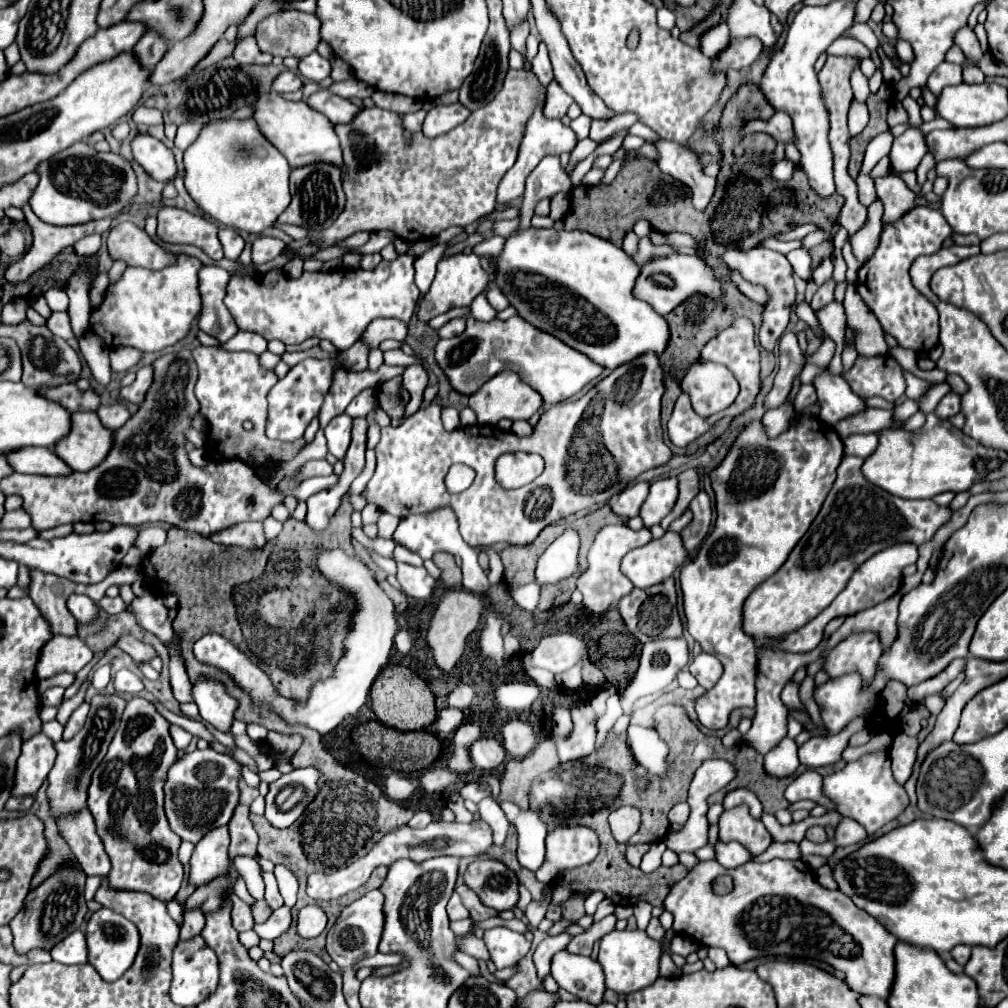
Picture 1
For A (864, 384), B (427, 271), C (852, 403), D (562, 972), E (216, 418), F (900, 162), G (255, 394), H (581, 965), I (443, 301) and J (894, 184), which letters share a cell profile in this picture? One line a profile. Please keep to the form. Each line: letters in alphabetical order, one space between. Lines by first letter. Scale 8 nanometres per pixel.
A
B
C
D H
E G
F
I
J

